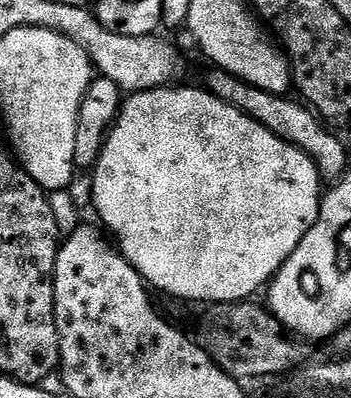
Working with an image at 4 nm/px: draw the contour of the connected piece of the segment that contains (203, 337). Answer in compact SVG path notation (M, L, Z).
M245 300L211 304L198 325L197 345L229 377L239 379L270 377L273 373L286 373L289 369L305 366L308 361L307 346L287 336L263 306L262 310L260 306L250 304L254 303Z

